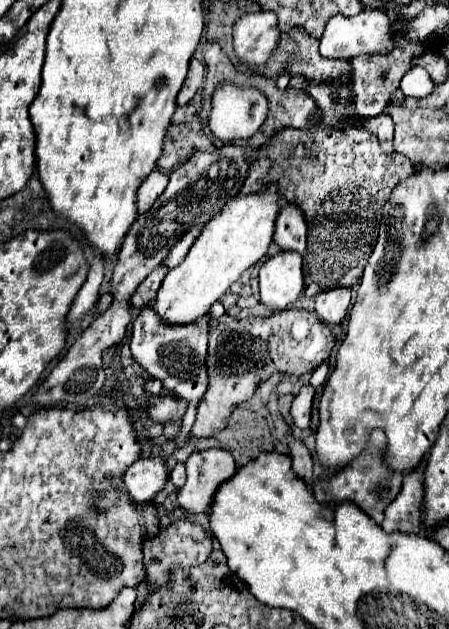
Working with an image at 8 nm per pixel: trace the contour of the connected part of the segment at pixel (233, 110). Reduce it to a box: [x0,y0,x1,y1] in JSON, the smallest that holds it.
[209,84,267,142]

